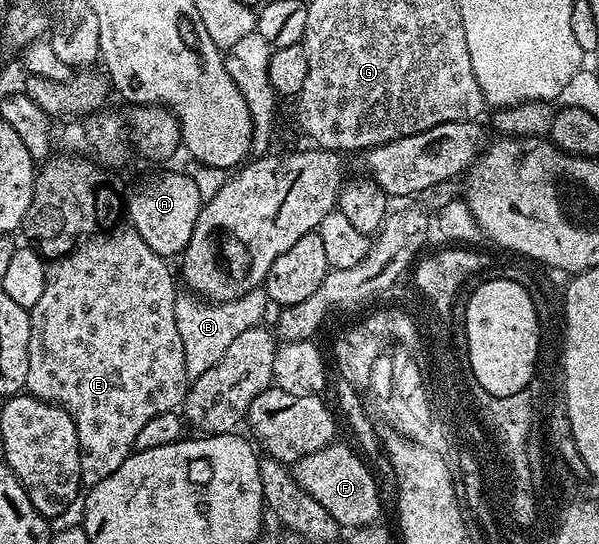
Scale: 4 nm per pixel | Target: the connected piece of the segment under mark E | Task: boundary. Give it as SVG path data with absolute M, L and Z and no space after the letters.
M126 230L113 231L110 235L94 234L78 243L70 255L52 260L45 268L43 293L39 296L39 301L35 301L35 305L28 308L31 341L29 342L25 391L37 399L42 399L45 403L54 403L56 407L62 407L71 417L71 421L75 421L75 429L81 446L81 486L85 489L99 485L99 481L107 481L107 477L111 477L111 473L115 473L115 469L119 469L119 465L123 465L125 458L132 455L135 450L133 446L135 437L139 437L143 425L147 425L147 421L151 421L151 417L159 417L159 413L177 411L184 404L185 395L189 391L191 382L187 373L187 363L184 361L183 340L175 323L175 303L179 288L173 284L174 268L172 271L168 267L170 264L167 259L159 253L155 253L137 231Z

